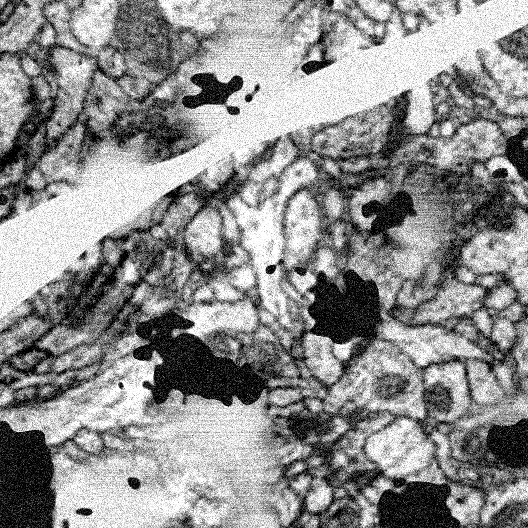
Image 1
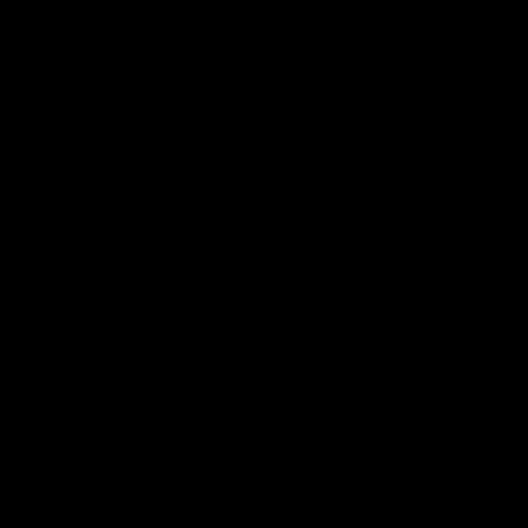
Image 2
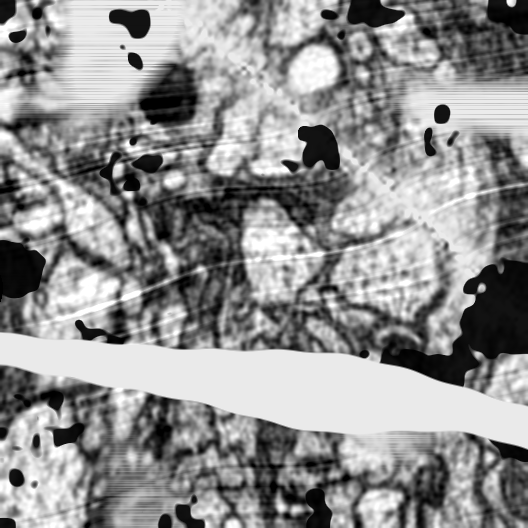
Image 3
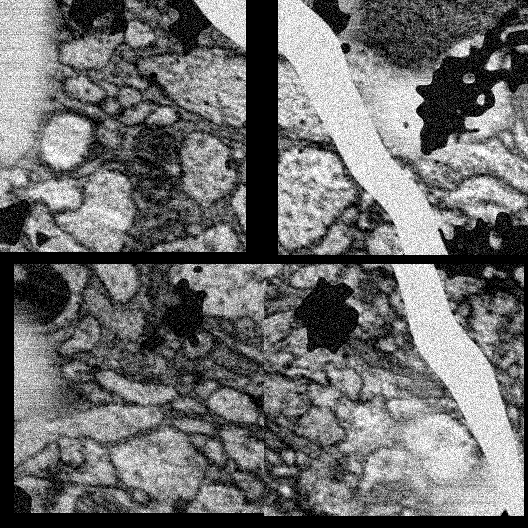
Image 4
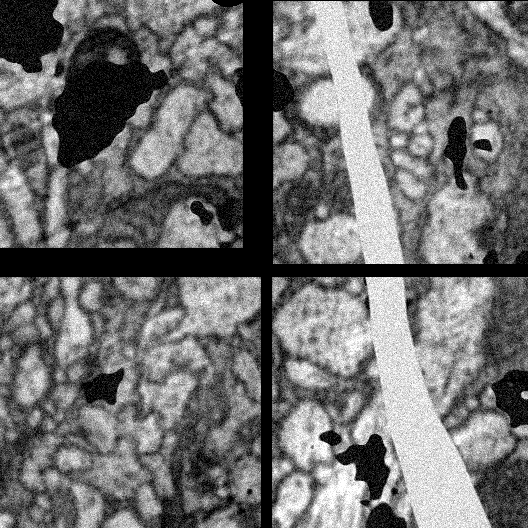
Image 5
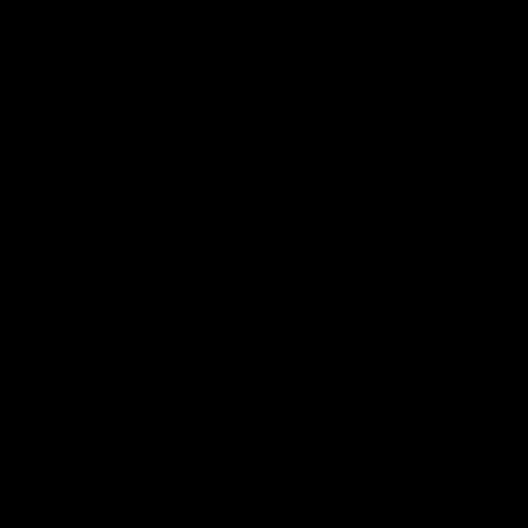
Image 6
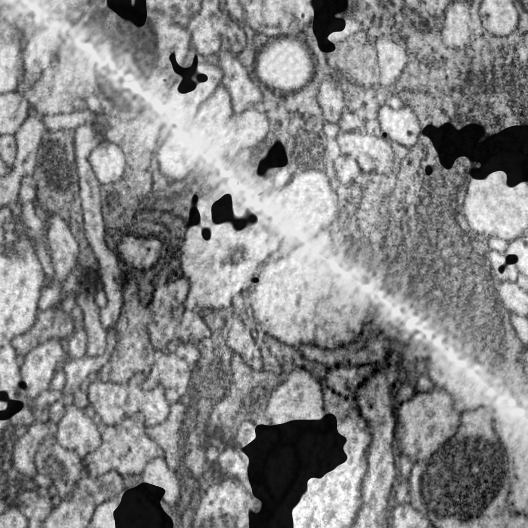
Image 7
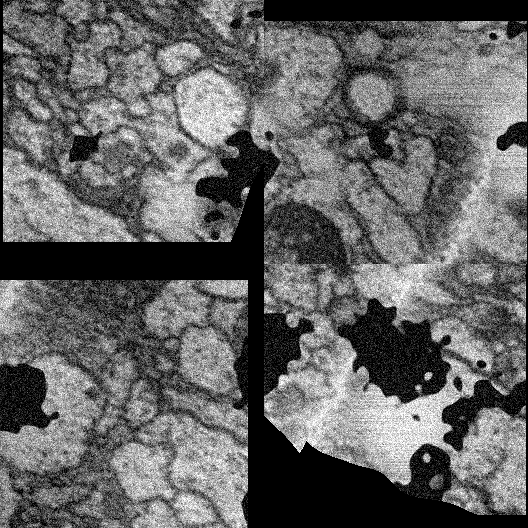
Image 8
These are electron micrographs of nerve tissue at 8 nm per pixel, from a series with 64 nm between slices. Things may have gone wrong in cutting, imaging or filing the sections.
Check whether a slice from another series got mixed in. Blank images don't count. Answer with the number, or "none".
1

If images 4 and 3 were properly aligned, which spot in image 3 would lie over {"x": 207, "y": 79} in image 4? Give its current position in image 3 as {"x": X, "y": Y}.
{"x": 444, "y": 152}

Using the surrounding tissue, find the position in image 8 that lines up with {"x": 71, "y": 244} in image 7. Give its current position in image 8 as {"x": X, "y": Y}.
{"x": 447, "y": 324}

